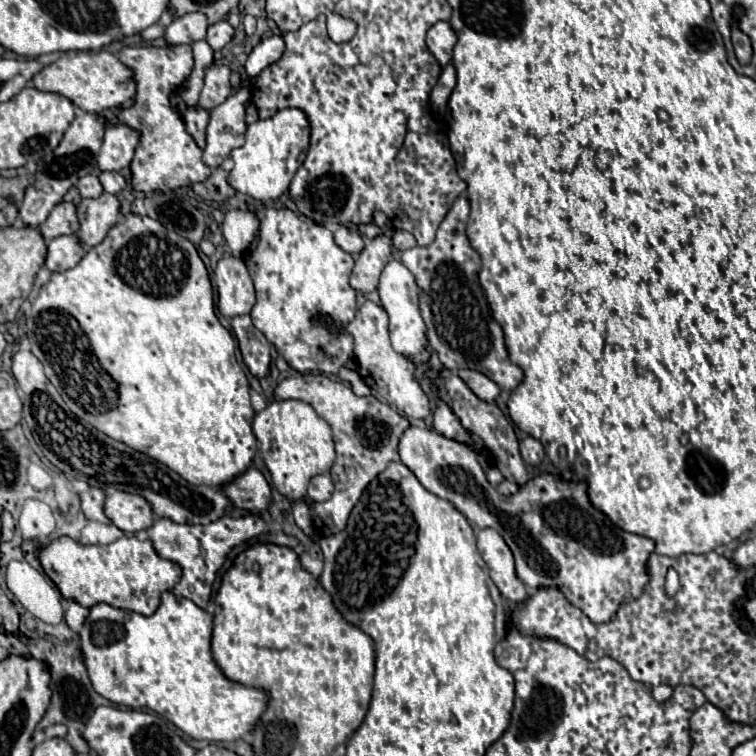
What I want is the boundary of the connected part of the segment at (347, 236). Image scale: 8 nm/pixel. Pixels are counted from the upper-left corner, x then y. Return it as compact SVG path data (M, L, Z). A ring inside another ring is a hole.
M338 226L338 228L334 230L334 240L336 240L336 244L338 244L342 250L346 250L346 252L352 254L352 256L358 256L358 254L362 252L362 248L364 248L362 236L360 236L358 230L352 228L352 226Z

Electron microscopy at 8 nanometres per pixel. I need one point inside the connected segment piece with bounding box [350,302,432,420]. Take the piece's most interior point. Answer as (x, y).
(391, 377)

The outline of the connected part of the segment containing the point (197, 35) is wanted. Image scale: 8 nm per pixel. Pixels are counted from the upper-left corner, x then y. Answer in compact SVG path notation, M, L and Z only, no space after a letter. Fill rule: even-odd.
M200 12L184 14L182 18L176 18L164 32L164 40L168 46L172 44L194 44L196 40L202 40L206 36L206 16Z

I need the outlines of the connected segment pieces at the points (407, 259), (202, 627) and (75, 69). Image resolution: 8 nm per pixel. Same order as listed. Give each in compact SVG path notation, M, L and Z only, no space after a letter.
M460 194L446 218L442 220L436 240L424 248L414 246L402 252L402 264L414 274L416 284L420 288L420 312L426 322L426 334L430 348L438 354L440 362L448 370L470 368L482 374L488 374L502 390L514 390L524 374L522 370L510 362L504 334L500 324L492 318L482 286L478 284L480 256L470 246L466 236L470 204L466 194Z
M172 592L162 594L162 602L152 616L128 614L124 622L124 610L108 604L96 604L90 608L88 620L80 630L84 664L92 686L100 696L114 704L134 710L152 710L168 718L176 728L186 732L192 740L208 742L232 742L248 734L256 720L266 710L264 690L248 688L228 680L216 666L211 652L212 618L206 610L198 608L192 600L176 598Z
M78 52L74 56L62 56L54 64L40 70L32 78L32 84L42 92L66 96L74 106L92 114L100 114L108 108L120 108L128 104L136 92L132 72L110 52Z

